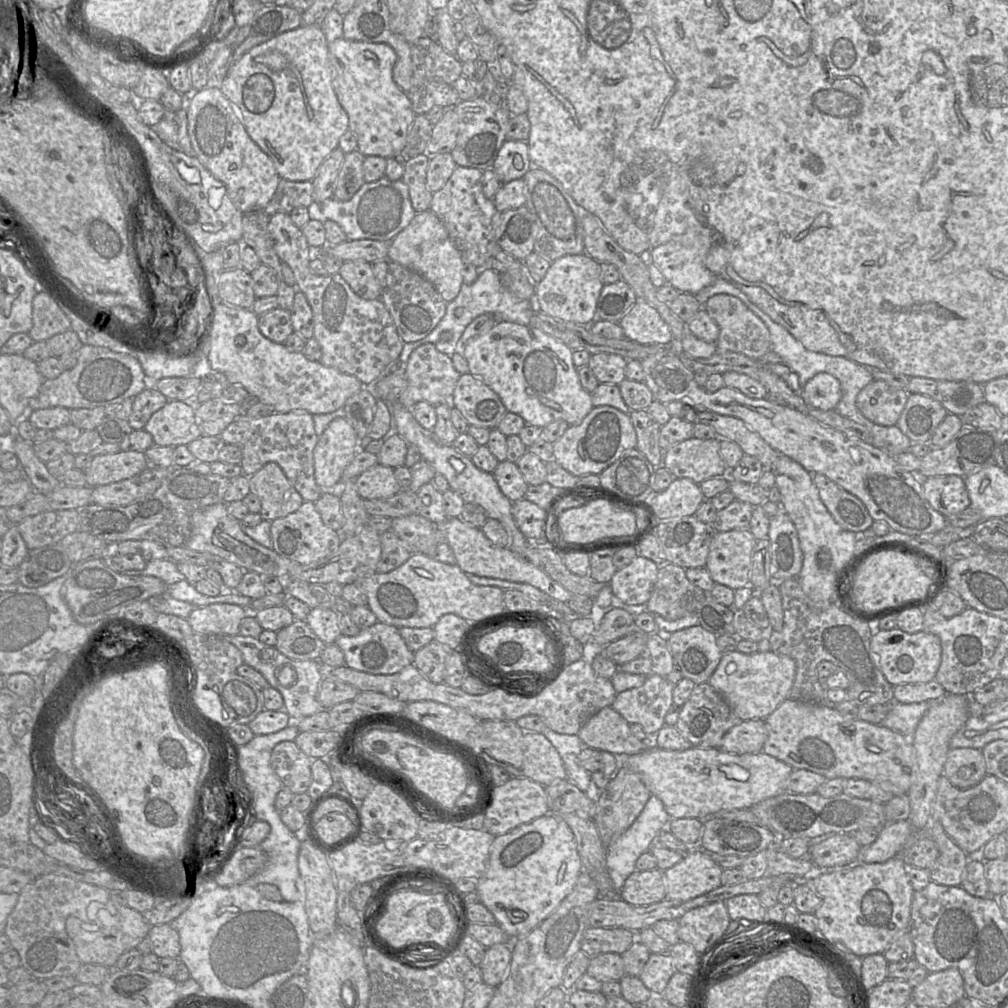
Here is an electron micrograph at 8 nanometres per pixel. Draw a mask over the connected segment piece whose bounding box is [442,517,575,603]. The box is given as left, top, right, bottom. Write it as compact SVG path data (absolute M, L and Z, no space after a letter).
M460 517L448 518L442 525L447 542L455 555L456 564L463 572L488 578L527 583L564 603L568 603L571 597L575 595L525 557L516 554L509 547L497 546L492 543L481 528L468 525Z

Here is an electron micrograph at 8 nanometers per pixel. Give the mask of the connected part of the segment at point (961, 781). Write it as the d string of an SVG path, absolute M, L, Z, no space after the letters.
M949 749L943 766L943 775L958 789L969 789L987 775L985 760L980 749Z

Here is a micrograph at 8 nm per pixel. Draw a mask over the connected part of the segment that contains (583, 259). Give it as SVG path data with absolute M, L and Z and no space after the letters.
M586 253L566 255L551 262L544 278L535 285L534 304L553 318L589 325L596 319L596 305L603 285L601 263Z

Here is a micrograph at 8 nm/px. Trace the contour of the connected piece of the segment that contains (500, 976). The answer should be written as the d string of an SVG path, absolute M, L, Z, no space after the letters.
M511 940L486 948L485 955L479 965L482 981L496 988L504 979L511 961Z

